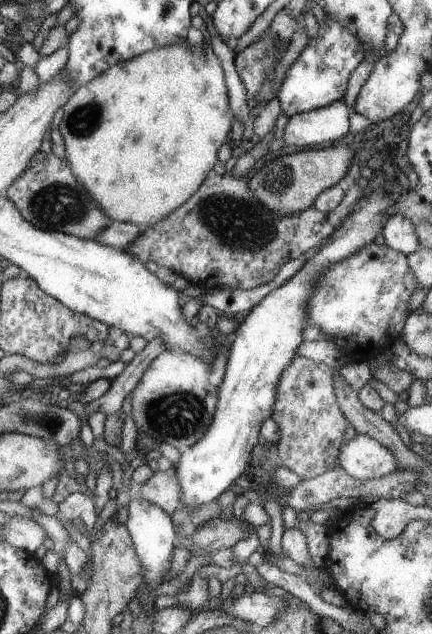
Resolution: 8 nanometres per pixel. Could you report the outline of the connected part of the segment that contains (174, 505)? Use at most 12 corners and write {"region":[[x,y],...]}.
{"region":[[172,470],[154,473],[133,497],[169,515],[184,504]]}

